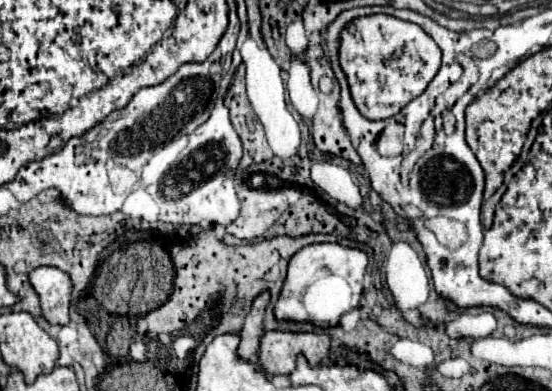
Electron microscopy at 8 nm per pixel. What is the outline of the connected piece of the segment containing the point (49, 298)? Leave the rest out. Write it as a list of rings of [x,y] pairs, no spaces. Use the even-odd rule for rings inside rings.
[[[37,267],[29,273],[29,283],[39,295],[43,317],[51,325],[67,325],[71,299],[69,275],[57,267]]]

